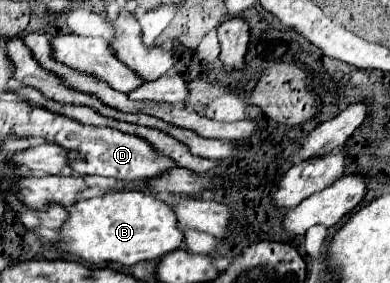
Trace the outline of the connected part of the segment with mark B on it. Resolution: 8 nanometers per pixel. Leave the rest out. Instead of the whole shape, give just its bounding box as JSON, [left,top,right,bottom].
[61,188,185,267]

